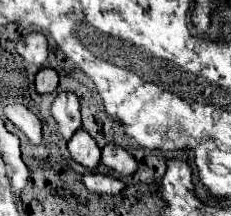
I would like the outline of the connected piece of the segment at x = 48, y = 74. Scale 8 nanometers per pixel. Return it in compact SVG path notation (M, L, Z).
M41 68L35 76L35 86L37 86L37 92L39 94L49 94L57 88L59 84L59 76L53 68Z

